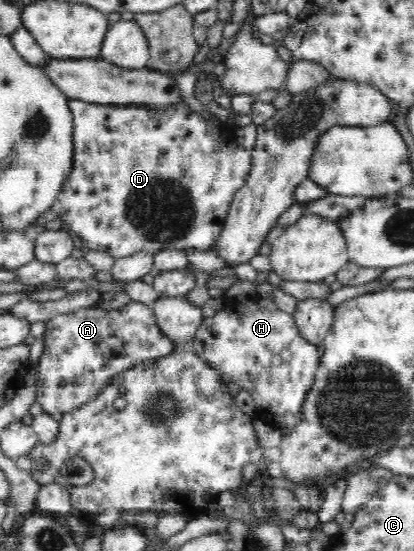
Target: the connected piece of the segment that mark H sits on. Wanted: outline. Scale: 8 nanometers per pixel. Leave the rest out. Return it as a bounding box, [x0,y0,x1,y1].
[191,296,321,435]

